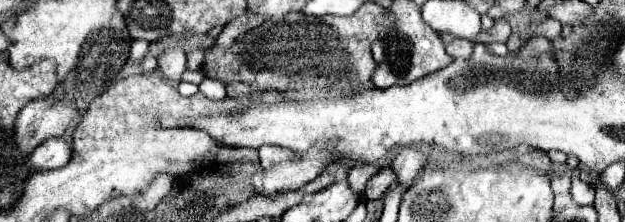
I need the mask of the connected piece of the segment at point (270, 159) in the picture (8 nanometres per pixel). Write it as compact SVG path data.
M263 145L259 149L259 157L261 157L261 167L263 169L269 169L271 165L275 163L281 163L281 161L287 161L293 157L291 151L283 149L283 147L273 147L273 145Z

